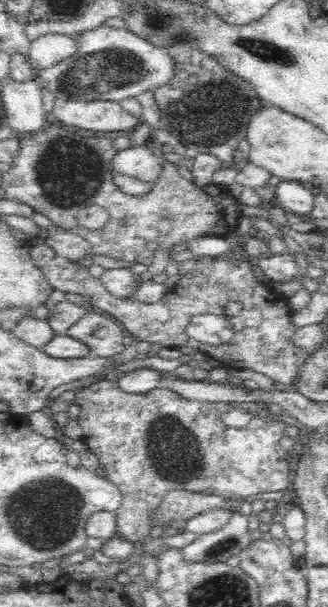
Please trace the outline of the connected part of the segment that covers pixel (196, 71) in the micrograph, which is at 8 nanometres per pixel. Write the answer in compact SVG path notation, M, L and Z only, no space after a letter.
M195 40L175 41L166 51L179 66L175 65L176 71L167 84L154 90L155 102L161 111L160 126L183 146L195 144L197 152L212 154L222 162L229 162L234 158L239 142L246 138L248 122L255 112L259 112L261 99L247 81L199 51Z

